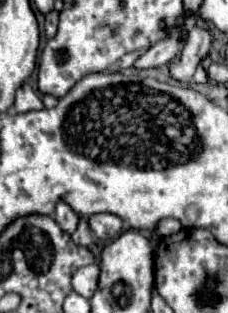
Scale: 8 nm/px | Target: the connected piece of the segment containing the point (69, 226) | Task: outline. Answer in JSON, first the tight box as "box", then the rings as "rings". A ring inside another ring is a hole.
{"box":[53,199,79,233],"rings":[[[63,199],[57,201],[57,207],[55,207],[55,211],[53,211],[53,219],[55,219],[55,221],[59,223],[59,227],[63,227],[63,231],[67,231],[67,233],[73,233],[75,227],[77,227],[77,223],[79,223],[79,215],[77,215]]]}

